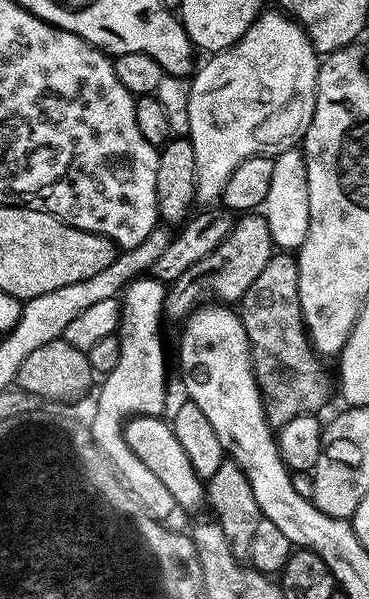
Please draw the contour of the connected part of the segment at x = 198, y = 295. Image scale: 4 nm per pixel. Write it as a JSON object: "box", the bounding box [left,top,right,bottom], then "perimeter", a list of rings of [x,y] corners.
{"box":[164,214,274,321],"perimeter":[[[241,214],[233,222],[232,231],[222,243],[204,260],[198,261],[192,268],[182,273],[175,283],[167,288],[164,296],[165,316],[169,320],[183,321],[197,307],[209,301],[219,301],[224,305],[235,304],[244,298],[246,289],[250,289],[250,285],[254,285],[258,273],[262,273],[262,269],[266,269],[266,261],[270,261],[273,254],[274,244],[263,214]]]}

